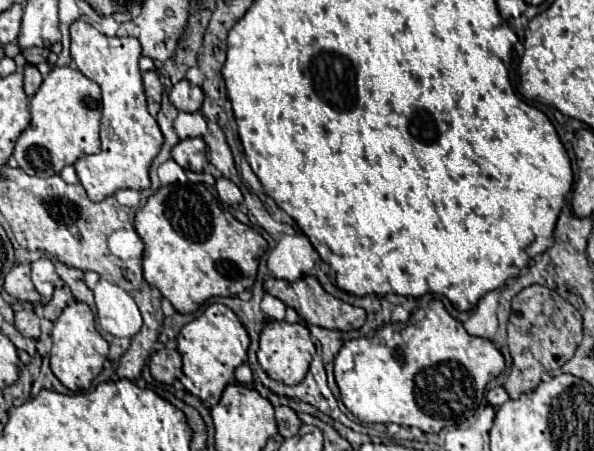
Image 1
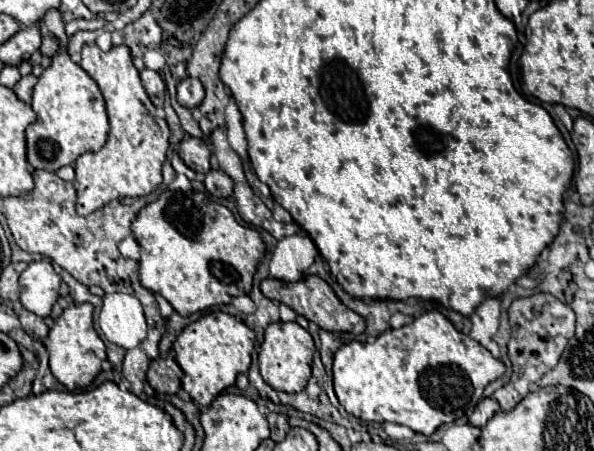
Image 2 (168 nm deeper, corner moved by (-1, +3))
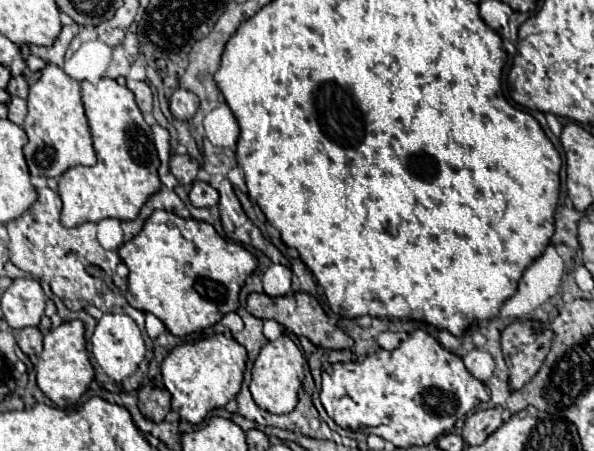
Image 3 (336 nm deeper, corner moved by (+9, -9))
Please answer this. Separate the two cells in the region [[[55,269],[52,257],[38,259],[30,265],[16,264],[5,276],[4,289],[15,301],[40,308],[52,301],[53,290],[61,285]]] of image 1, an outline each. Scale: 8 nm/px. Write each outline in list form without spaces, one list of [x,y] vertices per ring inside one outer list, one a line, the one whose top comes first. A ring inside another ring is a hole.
[[[52,257],[36,260],[31,266],[31,282],[35,286],[35,291],[40,295],[37,307],[45,306],[52,301],[53,290],[61,285],[60,275],[55,272]]]
[[[16,264],[7,272],[4,280],[4,289],[15,301],[24,305],[37,305],[40,295],[35,291],[31,282],[31,266],[29,264]]]

